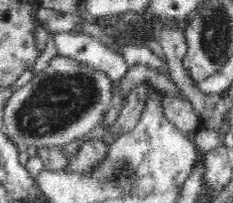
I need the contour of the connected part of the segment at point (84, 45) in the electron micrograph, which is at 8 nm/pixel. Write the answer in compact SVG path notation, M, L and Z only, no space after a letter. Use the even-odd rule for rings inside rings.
M62 31L53 33L53 41L57 53L62 57L75 59L85 65L90 71L101 71L114 80L119 81L130 65L119 53L98 41L92 34L84 34L76 31Z

